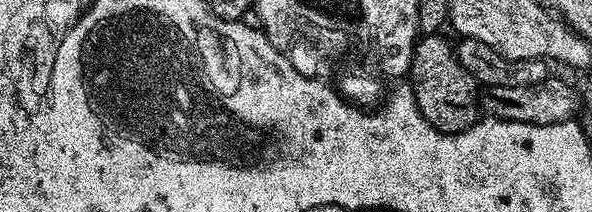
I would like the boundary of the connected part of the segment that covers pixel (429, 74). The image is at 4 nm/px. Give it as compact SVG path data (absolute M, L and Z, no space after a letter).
M443 33L425 34L417 41L416 53L412 56L410 67L410 78L416 87L416 103L422 112L422 116L436 130L444 134L457 134L468 130L475 122L482 117L482 94L478 89L478 83L474 75L466 72L462 64L457 60L454 53L453 43L444 39Z

